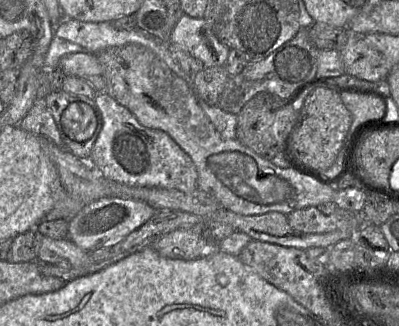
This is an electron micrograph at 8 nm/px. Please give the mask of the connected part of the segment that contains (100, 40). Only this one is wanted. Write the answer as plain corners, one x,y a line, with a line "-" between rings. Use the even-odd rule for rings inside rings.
63,19
54,30
54,36
80,45
88,53
97,53
106,48
126,44
139,44
156,54
180,78
192,88
193,77
181,69
172,57
169,45
156,41
139,29
119,30
111,22
82,22
74,19

